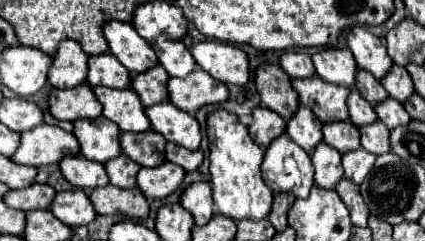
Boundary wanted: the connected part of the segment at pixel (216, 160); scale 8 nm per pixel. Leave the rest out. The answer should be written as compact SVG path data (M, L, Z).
M215 110L207 116L209 134L209 172L215 200L215 212L233 220L265 220L273 206L273 190L261 178L263 150L253 142L239 118L227 110Z

